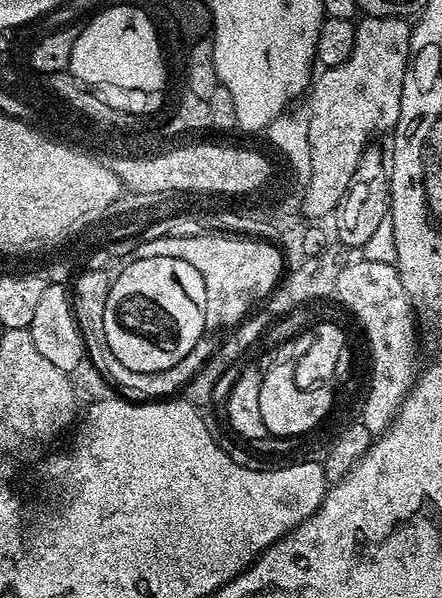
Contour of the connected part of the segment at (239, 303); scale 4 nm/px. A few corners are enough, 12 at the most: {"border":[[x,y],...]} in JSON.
{"border":[[203,231],[142,241],[130,261],[192,263],[204,308],[239,322],[284,273],[277,244]]}

